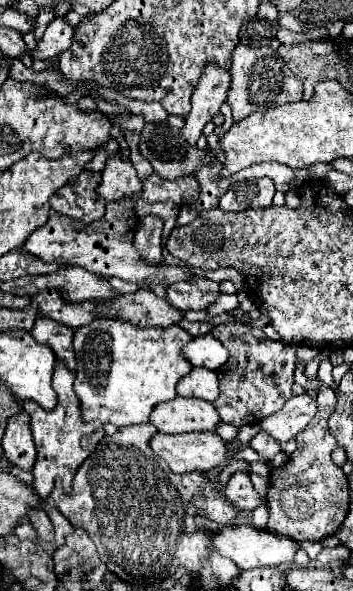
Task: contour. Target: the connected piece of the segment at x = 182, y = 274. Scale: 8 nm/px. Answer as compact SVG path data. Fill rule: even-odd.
M119 200L119 202L109 202L107 212L101 220L95 220L91 224L71 220L69 216L63 214L51 214L47 224L43 228L37 228L23 248L31 252L33 256L39 256L43 262L55 262L59 260L65 266L81 266L87 268L93 274L99 276L117 276L125 282L135 282L135 284L175 284L181 280L187 280L191 274L189 270L181 266L169 266L169 264L145 264L143 256L133 246L133 234L137 228L137 216L131 210L123 210L123 206L133 206L133 200Z

